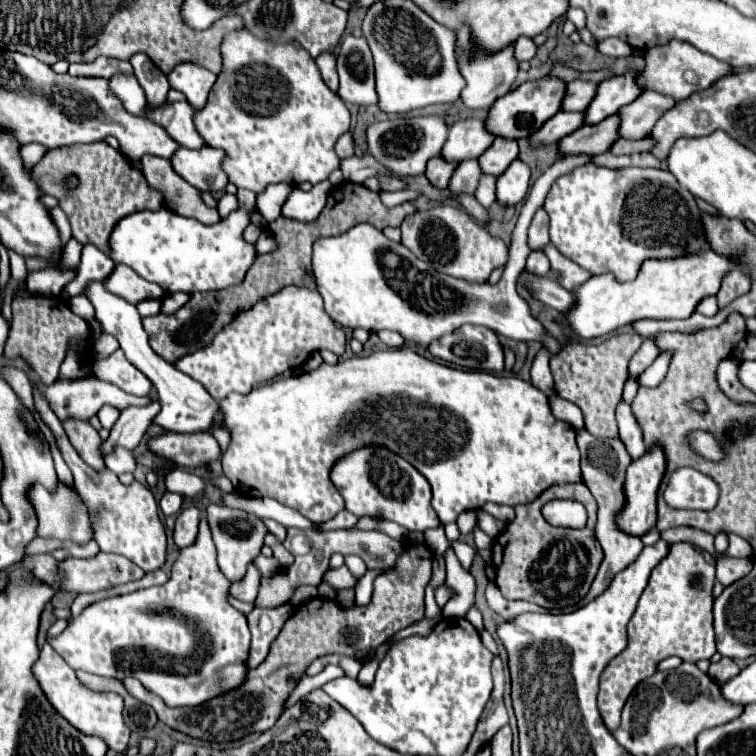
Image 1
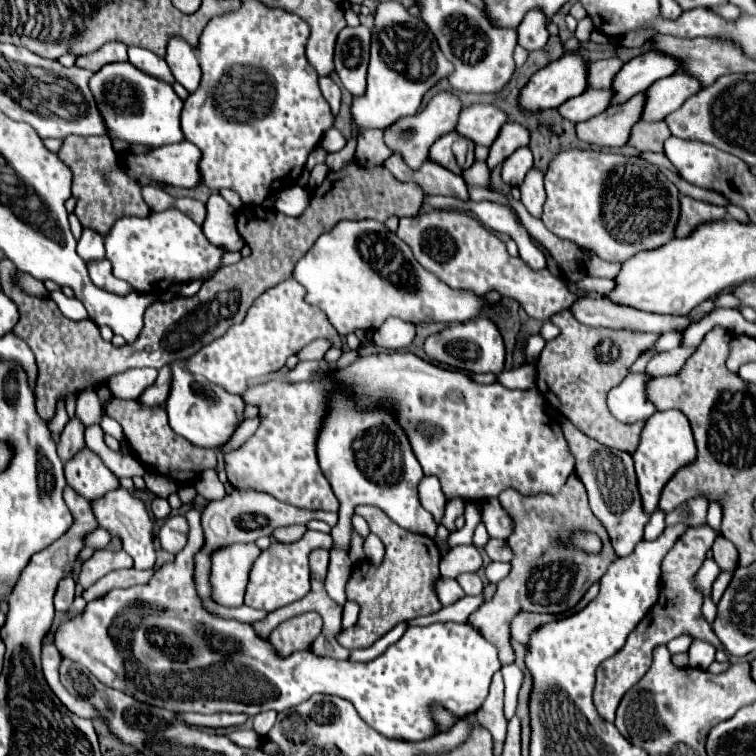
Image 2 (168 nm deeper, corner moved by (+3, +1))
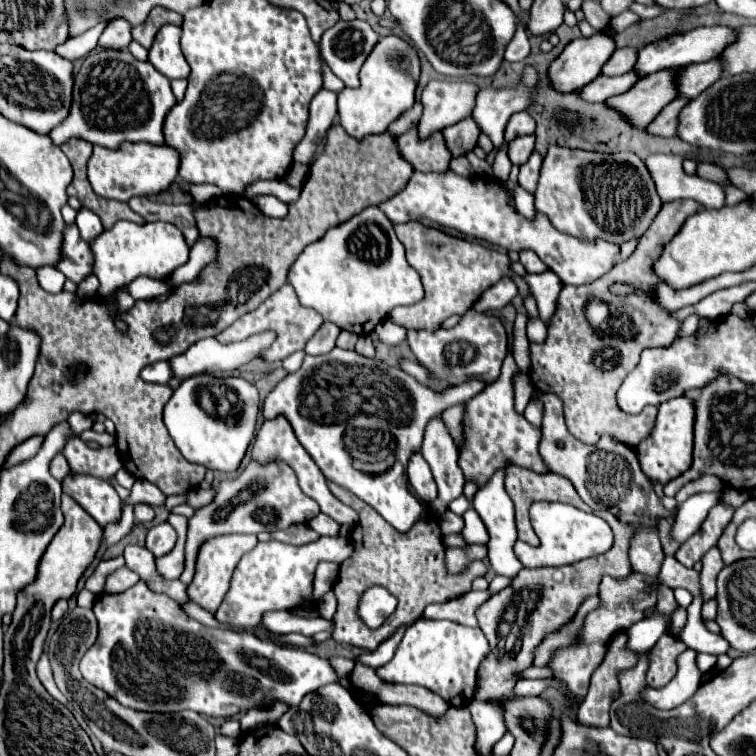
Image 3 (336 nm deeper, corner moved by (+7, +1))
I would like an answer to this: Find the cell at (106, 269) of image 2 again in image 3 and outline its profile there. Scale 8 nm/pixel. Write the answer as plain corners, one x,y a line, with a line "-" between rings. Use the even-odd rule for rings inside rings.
66,226
64,230
64,260
56,266
68,280
80,284
84,278
92,274
92,250
90,244
86,244
78,228

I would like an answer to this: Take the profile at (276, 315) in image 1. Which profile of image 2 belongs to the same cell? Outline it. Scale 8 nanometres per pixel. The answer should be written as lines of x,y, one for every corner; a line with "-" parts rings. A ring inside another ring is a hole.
290,278
266,290
250,306
244,322
230,326
224,336
204,346
196,356
188,360
188,366
194,374
206,376
210,382
224,386
224,390
242,394
248,380
278,372
286,364
288,356
298,354
316,338
328,338
334,346
342,346
340,336
328,322
328,316
318,306
306,304
304,288

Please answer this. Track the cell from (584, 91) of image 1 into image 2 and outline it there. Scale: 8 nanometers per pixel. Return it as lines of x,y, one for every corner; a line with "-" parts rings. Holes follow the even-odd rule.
612,56
612,58
606,58
606,60
594,62
590,66
590,70
588,70
588,86
610,88
616,72
620,72
622,66
624,66
624,62
618,56

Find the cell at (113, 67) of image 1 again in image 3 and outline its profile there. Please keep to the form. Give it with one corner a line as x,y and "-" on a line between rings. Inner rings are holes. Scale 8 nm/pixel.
118,18
114,20
100,36
98,40
98,46
100,48
110,48
110,50
126,50
128,44
132,42
132,36
130,36
130,24
124,20
124,18

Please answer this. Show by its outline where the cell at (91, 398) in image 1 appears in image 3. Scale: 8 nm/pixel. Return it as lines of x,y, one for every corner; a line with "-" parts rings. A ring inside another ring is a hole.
58,452
58,454
54,456
54,460
50,462
50,472
52,472
52,476
54,476
56,480
62,480
62,478
70,472
68,460
64,458
64,454
62,454
62,452

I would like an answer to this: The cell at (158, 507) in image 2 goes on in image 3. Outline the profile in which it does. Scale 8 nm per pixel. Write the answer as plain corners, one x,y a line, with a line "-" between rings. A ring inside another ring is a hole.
136,504
134,506
134,516
138,522
152,522
154,518
154,508
148,504

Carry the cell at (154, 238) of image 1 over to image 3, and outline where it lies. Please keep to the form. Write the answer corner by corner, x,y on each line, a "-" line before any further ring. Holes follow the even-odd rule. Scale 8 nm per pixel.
128,220
116,222
110,230
104,230
98,238
90,242
94,252
94,274
100,280
98,292
102,296
114,294
118,288
134,282
140,276
148,276
154,280
168,278
178,266
188,262
190,246
180,232
178,226
170,222
146,222
146,224
132,224

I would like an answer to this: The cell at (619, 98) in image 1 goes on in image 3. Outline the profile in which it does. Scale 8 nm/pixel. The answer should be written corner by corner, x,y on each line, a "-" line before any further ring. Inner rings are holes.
726,26
694,28
686,34
676,34
676,36
656,40
656,42
644,46
642,50
638,50
638,60
636,60
634,70
636,70
636,74
640,74
640,78
646,78
648,74
654,74
660,70
684,68
684,66
694,64
694,62
708,62
708,60
716,58
720,54
720,50
724,50
724,46
728,46
732,40
734,40
732,28
726,28

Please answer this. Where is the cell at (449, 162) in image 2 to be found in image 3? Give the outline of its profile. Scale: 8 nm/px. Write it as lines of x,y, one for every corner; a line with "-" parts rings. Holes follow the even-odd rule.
468,116
468,118
460,120
458,124
448,126
442,134
444,134
446,146
450,148
452,158
458,158
458,156
466,156
470,150
474,150
480,130
478,130
476,122

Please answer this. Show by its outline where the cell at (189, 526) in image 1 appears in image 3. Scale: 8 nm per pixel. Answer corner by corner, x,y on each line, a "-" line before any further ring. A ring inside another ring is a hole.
162,522
158,526
152,526
148,530
146,536
146,548
154,554
154,556
164,556
168,554
176,544
176,530
172,530
172,526
168,522

